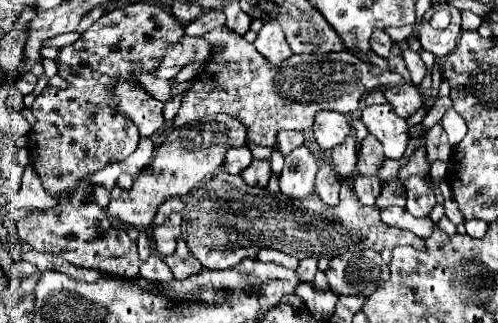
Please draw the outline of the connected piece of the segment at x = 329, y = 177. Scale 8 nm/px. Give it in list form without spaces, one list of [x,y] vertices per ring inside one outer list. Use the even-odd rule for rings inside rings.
[[[322,162],[316,174],[316,192],[328,206],[338,204],[340,194],[340,178],[332,166],[332,162]]]

